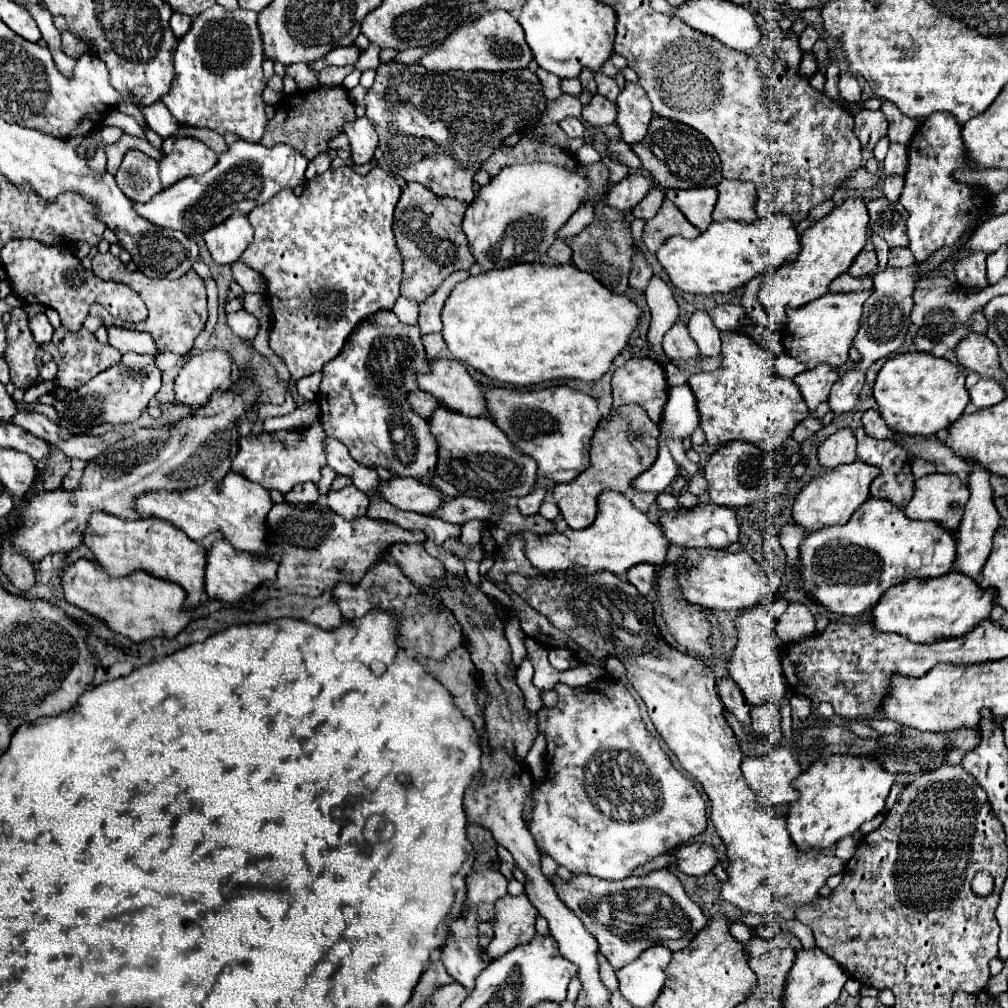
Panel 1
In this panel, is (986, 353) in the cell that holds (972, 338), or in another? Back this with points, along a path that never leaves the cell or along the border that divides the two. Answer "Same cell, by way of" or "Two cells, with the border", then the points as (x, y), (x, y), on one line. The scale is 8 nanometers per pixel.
Same cell, by way of (980, 356)

